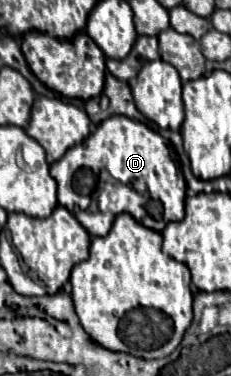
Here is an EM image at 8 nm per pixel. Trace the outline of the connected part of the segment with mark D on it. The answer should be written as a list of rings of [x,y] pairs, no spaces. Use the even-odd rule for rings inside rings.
[[[109,116],[103,124],[97,124],[95,130],[83,142],[71,146],[63,158],[51,164],[51,176],[57,180],[57,198],[59,204],[65,206],[93,236],[103,236],[109,232],[113,218],[121,212],[131,214],[139,224],[161,232],[167,222],[183,220],[183,202],[185,202],[185,178],[181,166],[175,162],[167,140],[157,132],[151,130],[147,124],[137,120],[127,120],[127,116]],[[149,202],[159,202],[163,212],[159,218],[151,216],[147,210]]]

